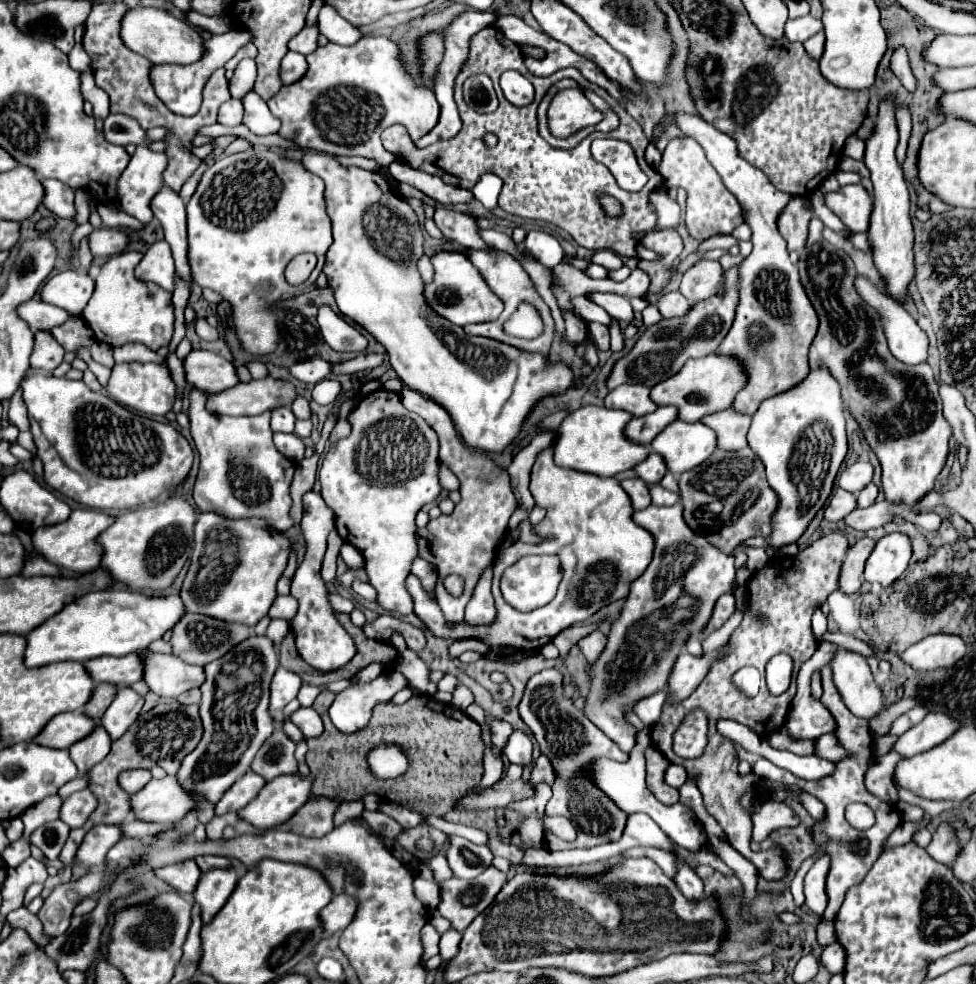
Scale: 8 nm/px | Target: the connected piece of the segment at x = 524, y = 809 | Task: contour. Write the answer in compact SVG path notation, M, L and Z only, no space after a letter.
M540 783L536 787L534 799L524 799L522 803L512 803L510 807L506 807L506 811L516 811L520 815L518 835L524 851L538 851L543 848L542 817L550 797L552 797L550 785Z

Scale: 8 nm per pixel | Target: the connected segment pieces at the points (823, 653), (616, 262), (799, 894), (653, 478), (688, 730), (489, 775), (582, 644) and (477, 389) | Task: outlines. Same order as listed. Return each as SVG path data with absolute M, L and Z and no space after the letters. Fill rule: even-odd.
M820 641L816 653L810 657L810 661L806 661L806 665L802 665L798 673L798 693L786 715L786 723L792 739L816 739L836 729L830 711L822 707L820 701L810 697L810 677L814 669L818 669L820 665L828 665L830 655L834 655L836 649L838 645L830 641Z
M598 251L598 253L594 253L592 263L598 263L598 265L602 265L606 269L620 269L622 267L622 259L616 253L612 253L612 251Z
M817 850L811 858L808 858L806 861L804 861L791 883L790 891L797 908L799 908L805 901L805 896L803 893L804 877L809 871L810 867L812 867L812 865L815 863L815 861L823 855L824 853L822 853L822 851Z
M652 451L642 463L638 463L638 467L634 467L634 471L646 483L660 483L660 479L668 469L666 463L662 463L662 457Z
M696 709L682 721L673 735L673 750L684 759L694 759L702 755L708 743L708 723L706 713Z
M482 725L482 737L484 737L484 743L486 743L484 775L482 775L482 781L478 783L478 787L474 787L472 793L480 793L480 791L492 787L492 785L500 779L500 775L502 775L502 757L494 757L494 755L492 755L492 751L490 751L490 747L492 747L492 743L490 743L490 733L488 733L488 729L486 729L484 725Z
M592 633L588 637L582 637L582 641L576 643L576 647L582 651L582 655L592 663L604 649L606 645L606 635L604 633Z
M316 151L304 153L302 165L326 183L324 199L326 211L332 219L334 243L326 253L324 273L328 277L328 285L334 289L340 313L362 325L384 345L392 369L406 387L418 391L448 411L448 415L454 419L454 427L458 427L458 435L462 435L462 441L466 441L466 447L484 453L502 453L520 435L522 423L538 401L544 397L562 395L574 387L574 373L568 363L552 361L544 353L528 353L486 337L468 339L462 327L442 319L426 305L426 299L422 297L424 281L414 265L424 253L420 221L402 197L392 195L392 187L388 187L388 181L380 173L358 167L342 167L334 157Z

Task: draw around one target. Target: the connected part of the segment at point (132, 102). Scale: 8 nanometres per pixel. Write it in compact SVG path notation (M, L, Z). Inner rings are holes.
M122 1L116 3L96 3L92 5L92 11L86 19L86 33L84 33L84 51L90 55L92 59L92 69L94 69L94 79L96 85L100 89L104 89L110 95L110 111L112 113L126 113L130 117L134 117L142 129L152 129L152 127L168 127L170 133L166 135L166 143L168 143L168 169L164 171L164 183L172 189L172 191L180 191L180 187L192 177L192 173L200 167L200 159L190 155L190 145L192 139L196 135L196 131L204 125L212 125L216 123L216 115L220 105L230 99L230 91L228 91L228 81L224 77L226 69L218 69L210 75L210 79L206 81L204 87L204 101L200 111L194 117L180 117L174 115L172 111L168 111L168 107L158 99L158 95L154 93L154 85L150 79L150 69L152 63L146 57L140 57L138 53L130 51L122 39L120 39L120 21L122 15L126 15L130 7ZM182 147L182 157L172 157L176 151L180 151Z

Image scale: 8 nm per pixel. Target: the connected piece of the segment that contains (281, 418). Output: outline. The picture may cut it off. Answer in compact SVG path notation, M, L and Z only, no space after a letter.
M278 407L278 411L272 411L272 431L292 433L294 421L296 421L296 417L290 411L290 407Z

